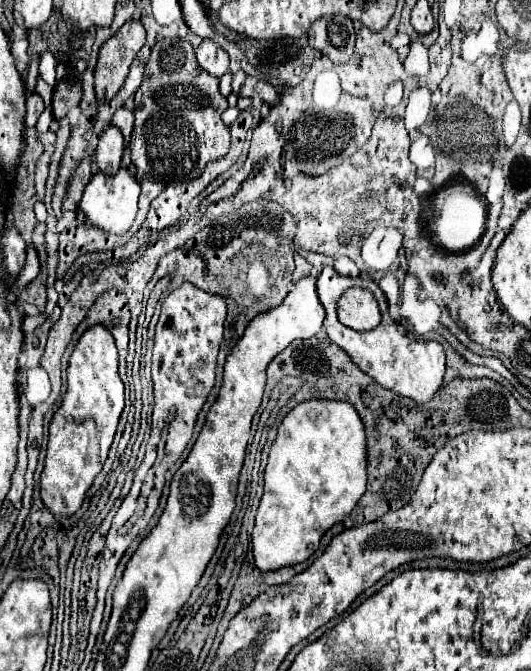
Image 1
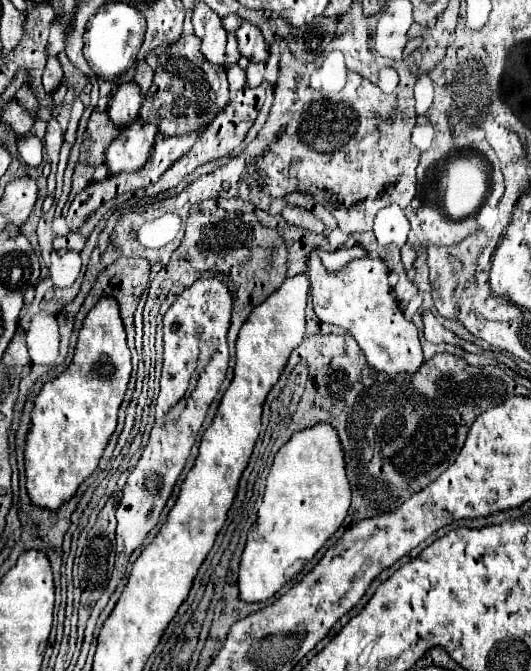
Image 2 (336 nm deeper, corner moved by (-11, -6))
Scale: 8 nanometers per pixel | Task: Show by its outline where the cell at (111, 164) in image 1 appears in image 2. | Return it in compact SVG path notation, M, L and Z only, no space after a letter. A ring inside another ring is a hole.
M123 82L117 86L117 90L113 92L111 104L109 104L109 116L113 124L119 124L119 128L123 128L123 124L131 124L131 120L135 120L135 116L139 116L139 108L141 108L143 96L141 90L137 86L137 82Z

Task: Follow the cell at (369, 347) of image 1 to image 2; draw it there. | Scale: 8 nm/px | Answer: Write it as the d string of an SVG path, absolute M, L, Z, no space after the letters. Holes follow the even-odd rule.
M313 248L307 256L307 268L309 268L309 282L311 282L311 298L315 306L315 314L325 324L341 326L343 330L351 332L351 336L357 340L361 350L367 356L367 362L389 376L407 372L415 374L419 364L423 364L423 352L419 344L419 332L413 322L409 322L397 300L391 294L391 286L387 282L389 268L387 264L377 256L365 256L351 260L345 268L339 272L329 272L317 250Z

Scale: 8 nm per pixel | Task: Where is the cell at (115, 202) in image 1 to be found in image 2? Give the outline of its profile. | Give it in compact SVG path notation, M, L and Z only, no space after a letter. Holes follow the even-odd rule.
M135 118L129 126L121 128L119 136L105 152L109 174L137 172L147 162L155 136L157 124L147 124L141 118Z

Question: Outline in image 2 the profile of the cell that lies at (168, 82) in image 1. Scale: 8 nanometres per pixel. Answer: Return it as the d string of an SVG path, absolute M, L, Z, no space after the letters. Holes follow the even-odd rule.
M183 34L177 42L163 48L157 60L153 86L143 100L139 116L141 120L155 120L161 134L177 136L207 128L207 124L211 124L211 120L221 112L221 108L227 106L227 102L229 84L225 70L205 60L205 56L199 52L199 38L195 34Z

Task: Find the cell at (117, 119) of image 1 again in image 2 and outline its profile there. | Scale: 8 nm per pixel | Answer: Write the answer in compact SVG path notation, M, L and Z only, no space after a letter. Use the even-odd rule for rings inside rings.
M139 60L137 62L137 68L135 68L135 82L141 86L141 92L145 94L147 88L151 86L151 80L153 80L153 70L151 66L147 64L147 60Z

